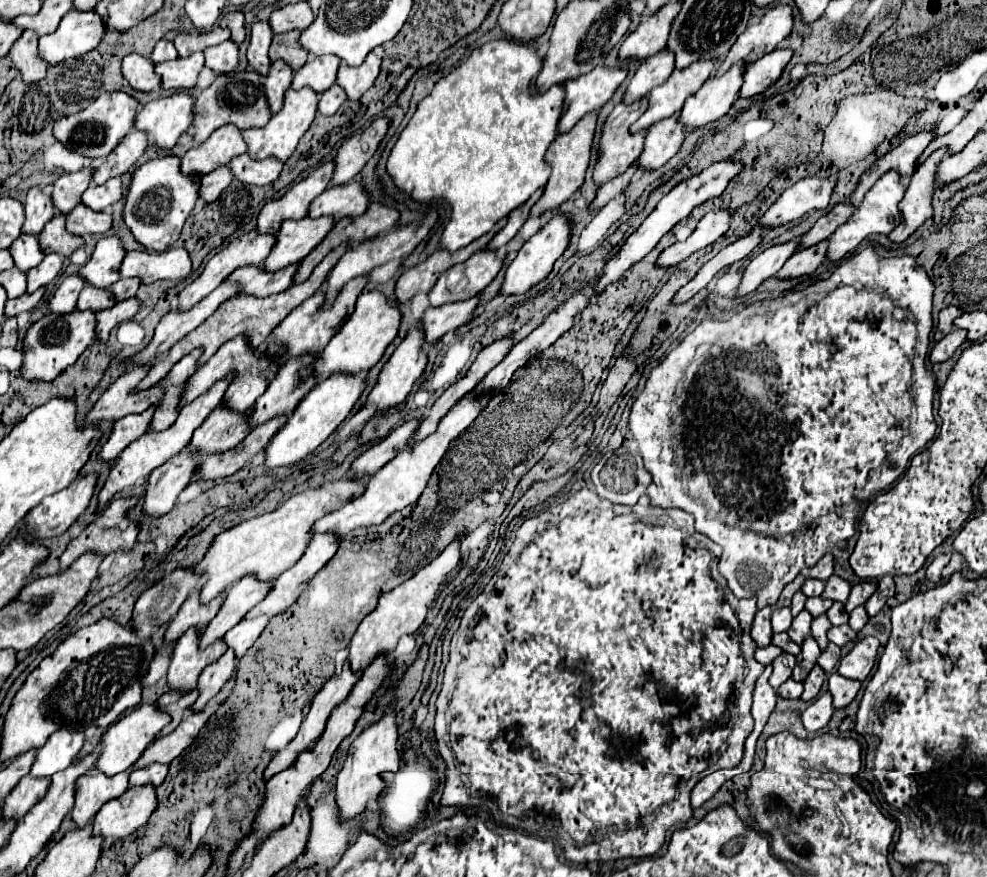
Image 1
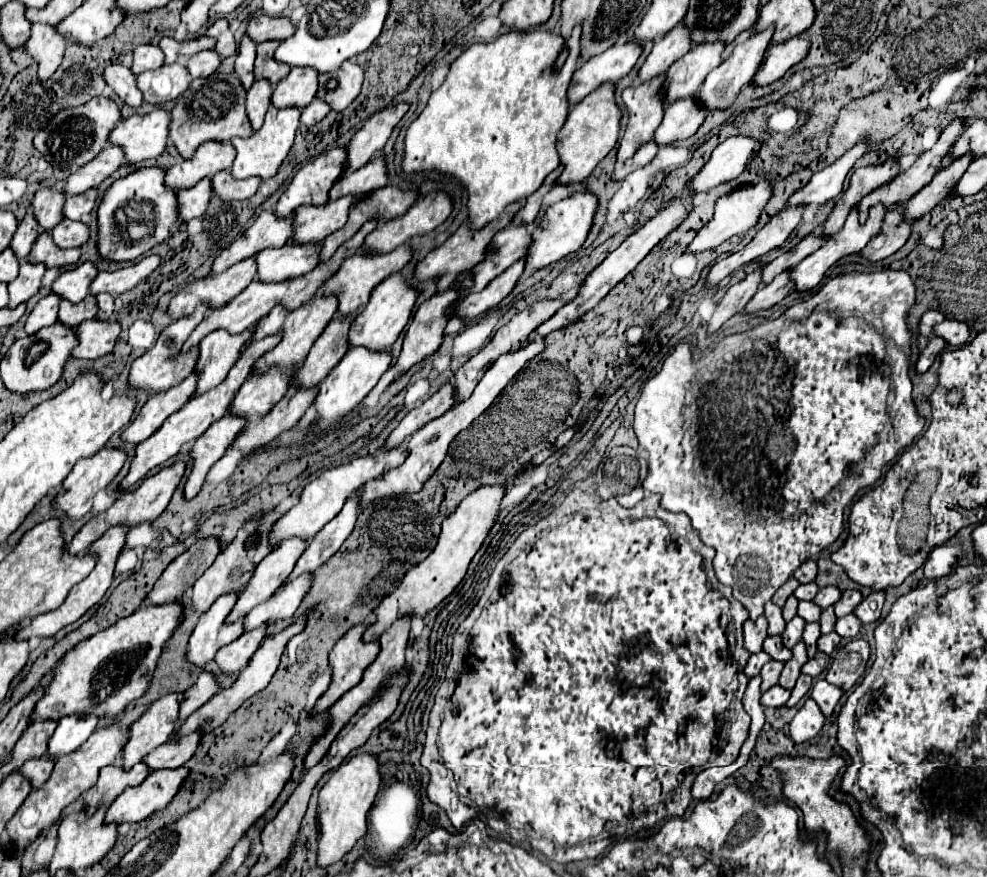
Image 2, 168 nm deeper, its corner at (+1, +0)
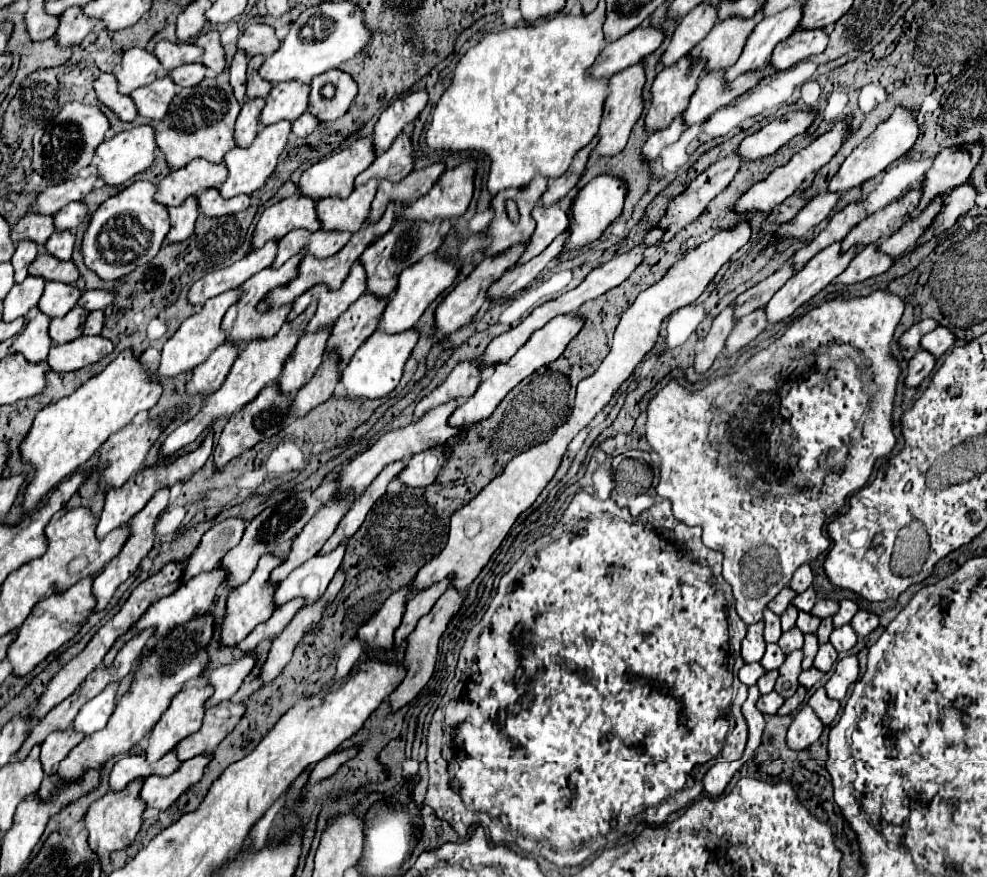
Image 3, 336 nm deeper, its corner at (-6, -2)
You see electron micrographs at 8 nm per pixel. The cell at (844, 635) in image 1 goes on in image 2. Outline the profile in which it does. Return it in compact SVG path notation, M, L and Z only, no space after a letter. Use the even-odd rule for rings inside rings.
M830 633L830 635L824 635L818 639L818 651L826 653L826 655L832 655L832 651L836 649L836 645L840 643L838 635L836 633Z

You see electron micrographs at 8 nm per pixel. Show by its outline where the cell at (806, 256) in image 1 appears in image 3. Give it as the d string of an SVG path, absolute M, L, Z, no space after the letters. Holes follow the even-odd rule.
M755 309L753 313L741 317L741 321L735 323L729 339L727 339L727 355L731 355L733 351L745 347L749 341L753 341L765 327L769 325L765 309Z

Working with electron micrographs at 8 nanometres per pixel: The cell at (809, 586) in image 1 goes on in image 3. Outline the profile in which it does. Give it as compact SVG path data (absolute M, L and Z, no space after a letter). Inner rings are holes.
M809 587L805 593L799 593L795 599L793 599L793 605L801 611L811 611L811 607L815 605L817 601L817 593L813 587Z

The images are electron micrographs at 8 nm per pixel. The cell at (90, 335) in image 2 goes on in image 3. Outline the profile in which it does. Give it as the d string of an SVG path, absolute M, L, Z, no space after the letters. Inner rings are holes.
M81 335L75 341L53 347L47 361L53 371L77 371L91 363L97 363L113 349L115 345L101 335Z

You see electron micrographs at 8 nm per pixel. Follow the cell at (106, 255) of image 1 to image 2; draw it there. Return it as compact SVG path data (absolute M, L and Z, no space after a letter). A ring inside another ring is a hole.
M84 263L76 269L62 271L62 275L52 285L52 293L70 303L80 303L88 295L88 287L96 275L98 269L92 263Z

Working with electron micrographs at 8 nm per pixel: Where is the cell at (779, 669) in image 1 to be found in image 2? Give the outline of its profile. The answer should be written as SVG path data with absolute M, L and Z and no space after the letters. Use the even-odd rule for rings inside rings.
M770 661L762 667L760 671L760 677L762 677L762 691L768 691L770 687L774 687L778 683L778 677L780 677L780 671L782 671L784 663L778 663L778 661Z

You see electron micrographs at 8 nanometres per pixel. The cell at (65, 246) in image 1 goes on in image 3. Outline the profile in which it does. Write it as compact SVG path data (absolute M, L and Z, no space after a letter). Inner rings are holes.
M39 253L37 259L29 265L31 275L41 275L47 281L61 281L61 283L75 283L79 277L79 269L73 261L59 261L51 253Z

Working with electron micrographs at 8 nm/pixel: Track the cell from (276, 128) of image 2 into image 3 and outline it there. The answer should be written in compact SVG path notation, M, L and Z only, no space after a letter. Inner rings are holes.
M279 121L273 125L267 125L261 129L261 133L255 137L255 141L249 147L233 147L227 155L225 155L225 165L229 169L229 177L227 181L219 187L223 197L235 197L241 193L253 193L259 187L265 185L265 181L271 177L271 173L277 167L279 155L283 153L283 149L287 147L289 135L291 135L291 121Z

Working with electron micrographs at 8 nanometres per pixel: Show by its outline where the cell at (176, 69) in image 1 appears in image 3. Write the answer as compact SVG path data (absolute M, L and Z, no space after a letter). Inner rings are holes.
M167 73L159 75L151 85L139 87L131 93L139 115L145 115L151 119L165 117L175 95L177 95L177 85Z

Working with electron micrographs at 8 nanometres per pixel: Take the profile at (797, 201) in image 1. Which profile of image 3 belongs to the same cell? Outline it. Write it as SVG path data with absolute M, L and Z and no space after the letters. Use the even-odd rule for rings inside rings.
M901 107L895 109L895 113L885 123L881 123L857 149L853 149L853 153L845 159L841 169L829 181L827 191L845 193L851 187L855 187L855 185L879 175L887 165L891 165L895 159L899 159L901 155L905 155L913 147L913 143L917 141L917 135L919 135L919 129L917 129L917 123L915 123L911 111L901 109Z

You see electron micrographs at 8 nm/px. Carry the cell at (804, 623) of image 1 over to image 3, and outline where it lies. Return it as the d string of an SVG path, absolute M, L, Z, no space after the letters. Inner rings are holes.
M793 627L787 633L783 633L781 639L779 639L779 645L781 645L781 649L783 649L785 655L789 655L795 649L801 649L803 647L803 633L801 633L801 629Z

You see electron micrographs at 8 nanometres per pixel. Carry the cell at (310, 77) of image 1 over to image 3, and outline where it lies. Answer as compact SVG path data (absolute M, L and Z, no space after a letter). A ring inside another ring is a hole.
M283 81L277 83L269 97L265 97L267 105L261 113L261 123L277 123L277 121L295 121L309 107L309 83L301 81Z

